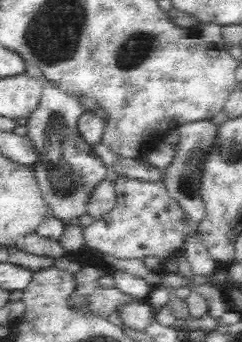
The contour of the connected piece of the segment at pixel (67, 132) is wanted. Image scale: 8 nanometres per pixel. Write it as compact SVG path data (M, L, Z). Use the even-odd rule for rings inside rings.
M44 79L43 92L41 92L39 106L28 116L26 127L27 136L33 141L39 153L39 162L34 175L41 189L45 203L53 210L53 215L67 221L72 217L79 217L86 213L85 204L89 193L93 190L93 184L99 178L105 178L106 166L95 155L89 153L89 144L83 140L77 130L77 118L84 109L79 104L79 96L69 94L63 90L58 82Z

